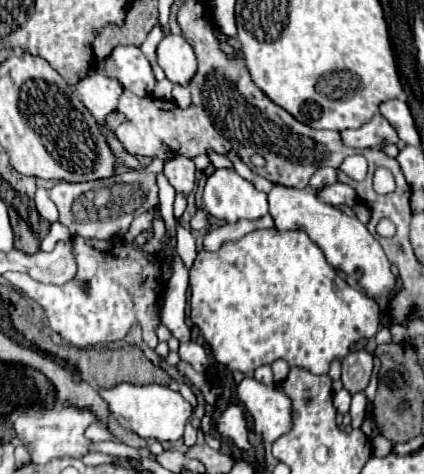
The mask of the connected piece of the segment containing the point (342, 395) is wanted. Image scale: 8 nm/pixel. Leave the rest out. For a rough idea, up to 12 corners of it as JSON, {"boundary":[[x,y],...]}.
{"boundary":[[343,388],[335,394],[337,412],[347,414],[351,394]]}

